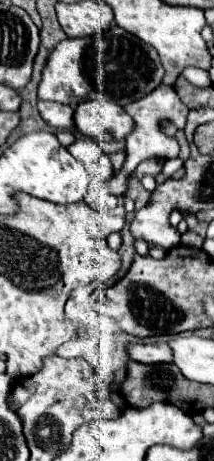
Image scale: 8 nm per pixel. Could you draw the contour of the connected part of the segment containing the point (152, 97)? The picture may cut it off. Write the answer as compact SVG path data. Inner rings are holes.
M158 86L154 92L150 92L148 96L124 106L126 114L134 120L134 128L132 132L126 136L126 162L122 166L122 170L118 170L110 182L108 182L108 192L114 196L124 196L124 192L128 190L128 180L134 174L136 166L148 158L176 158L178 156L178 142L166 134L162 134L160 130L160 122L162 120L170 120L174 122L178 128L186 126L186 106L182 106L182 102L178 102L178 96L174 94L172 86Z

